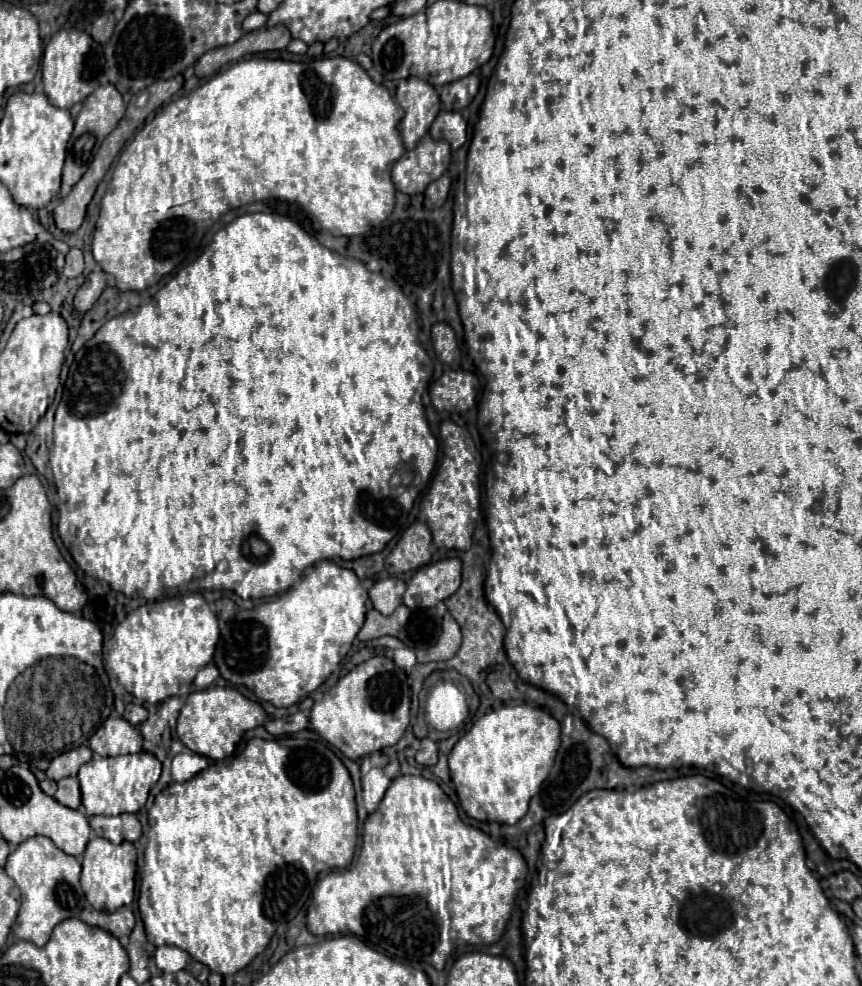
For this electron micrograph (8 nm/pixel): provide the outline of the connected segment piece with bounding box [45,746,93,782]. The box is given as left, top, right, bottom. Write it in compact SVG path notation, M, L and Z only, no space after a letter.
M79 746L75 750L63 752L57 758L53 758L45 774L47 774L47 778L51 778L55 782L59 782L65 776L77 776L79 768L85 762L89 762L91 758L93 758L93 752L89 750L89 746Z

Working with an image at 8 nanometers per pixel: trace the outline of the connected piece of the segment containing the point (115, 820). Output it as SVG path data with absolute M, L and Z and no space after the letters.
M91 816L89 824L93 832L101 838L107 838L115 844L123 842L123 828L121 828L121 816Z

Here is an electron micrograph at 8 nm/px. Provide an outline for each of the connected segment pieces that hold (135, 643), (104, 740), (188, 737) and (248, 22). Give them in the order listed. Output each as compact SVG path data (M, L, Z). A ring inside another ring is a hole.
M199 592L165 598L153 604L143 604L127 614L105 646L104 664L108 672L117 674L127 692L143 702L157 704L175 696L181 682L193 682L195 674L211 662L217 640L217 616Z
M107 718L89 742L91 750L99 756L119 756L141 752L143 738L125 718Z
M211 686L207 690L197 690L189 694L177 720L177 734L189 750L207 756L209 760L223 762L235 752L235 746L247 730L265 722L267 714L261 708L261 704L245 698L239 690L231 686Z
M253 12L253 14L249 14L249 16L245 18L245 22L243 22L243 30L245 30L245 32L259 30L259 28L265 26L265 22L267 22L267 16L265 16L265 14L261 14L261 12Z

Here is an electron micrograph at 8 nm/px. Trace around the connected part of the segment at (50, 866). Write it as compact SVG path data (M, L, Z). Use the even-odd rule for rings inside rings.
M33 836L9 854L5 872L21 890L21 908L15 934L37 946L45 946L53 928L67 918L77 918L85 906L85 894L79 884L81 864L75 856L59 850L47 836Z

